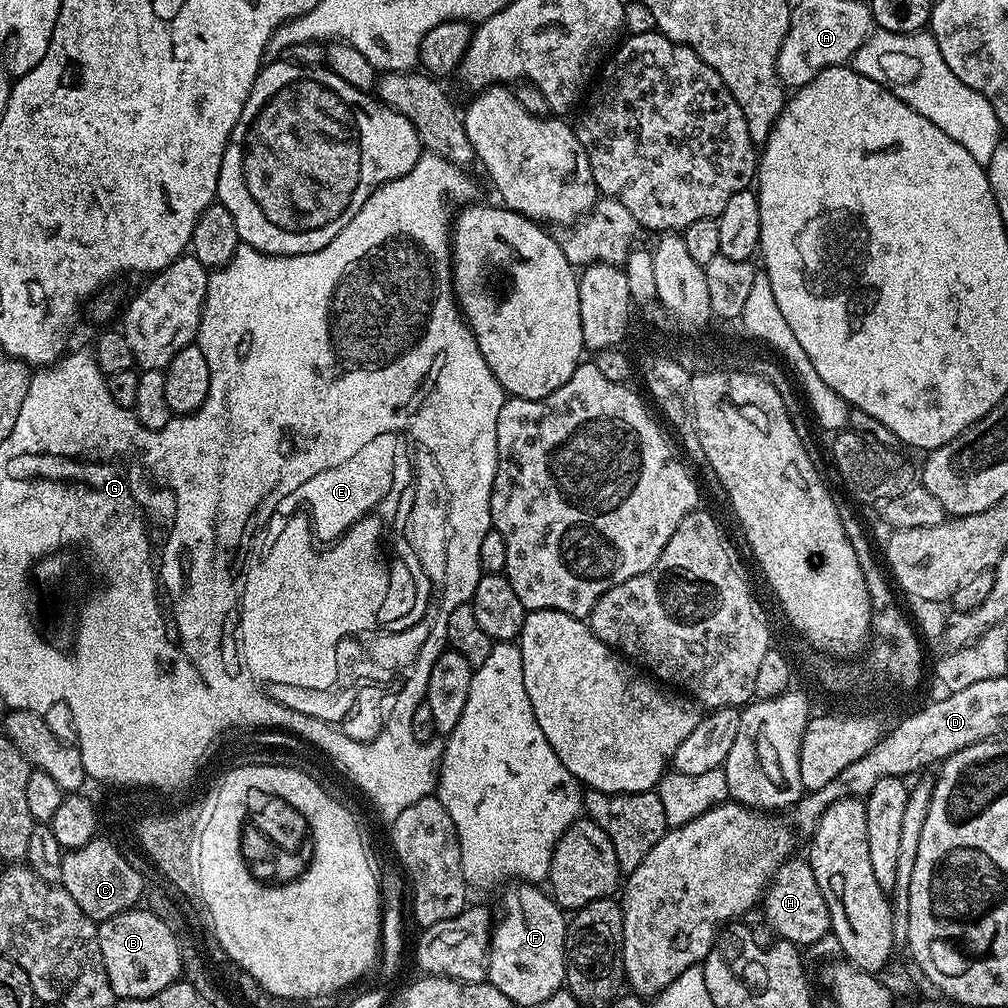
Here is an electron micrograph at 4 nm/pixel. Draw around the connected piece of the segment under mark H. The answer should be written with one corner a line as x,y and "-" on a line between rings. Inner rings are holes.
789,858
776,871
769,885
764,890
762,909
768,924
781,940
789,940
797,946
816,944
832,931
830,910
826,906
826,898
822,898
822,890
818,890
818,878
814,878
814,870
807,859

